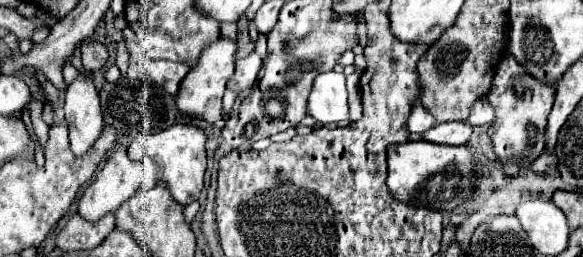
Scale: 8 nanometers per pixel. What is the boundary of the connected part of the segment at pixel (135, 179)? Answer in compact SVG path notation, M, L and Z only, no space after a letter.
M115 149L113 155L105 161L103 169L97 173L95 181L85 189L83 197L79 199L79 215L87 221L97 221L109 211L119 209L137 189L147 189L157 183L157 167L151 161L133 161L127 155L127 149Z

